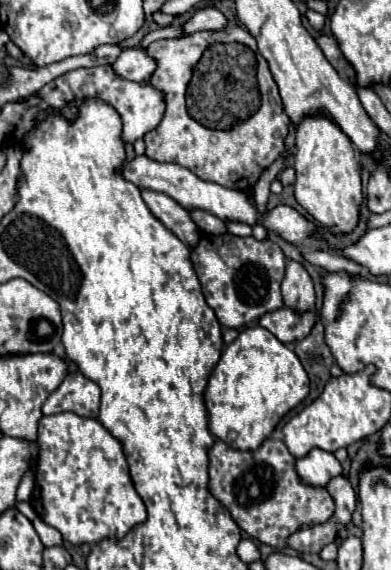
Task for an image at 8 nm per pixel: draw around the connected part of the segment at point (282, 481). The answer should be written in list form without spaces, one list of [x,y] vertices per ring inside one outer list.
[[[269,438],[259,450],[241,452],[221,440],[209,450],[209,492],[229,510],[235,524],[273,548],[287,546],[287,538],[301,528],[301,524],[323,524],[331,518],[335,504],[327,490],[301,484],[293,470],[293,456],[287,446]]]

